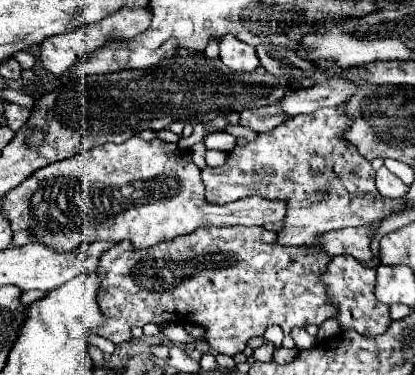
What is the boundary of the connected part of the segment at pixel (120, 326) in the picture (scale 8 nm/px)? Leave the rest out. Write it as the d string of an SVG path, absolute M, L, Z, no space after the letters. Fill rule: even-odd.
M200 227L188 235L156 243L148 249L126 247L126 241L122 241L102 255L96 271L100 281L96 295L98 307L106 317L98 335L112 343L124 343L132 337L132 327L144 327L146 323L194 323L206 329L210 347L224 355L236 355L246 347L248 339L264 335L272 321L284 331L284 347L292 349L292 327L310 323L322 325L326 319L338 315L338 307L328 299L326 283L322 283L322 273L326 273L330 259L328 253L312 251L310 247L280 245L278 237L264 227ZM150 307L172 307L172 313L152 311Z

